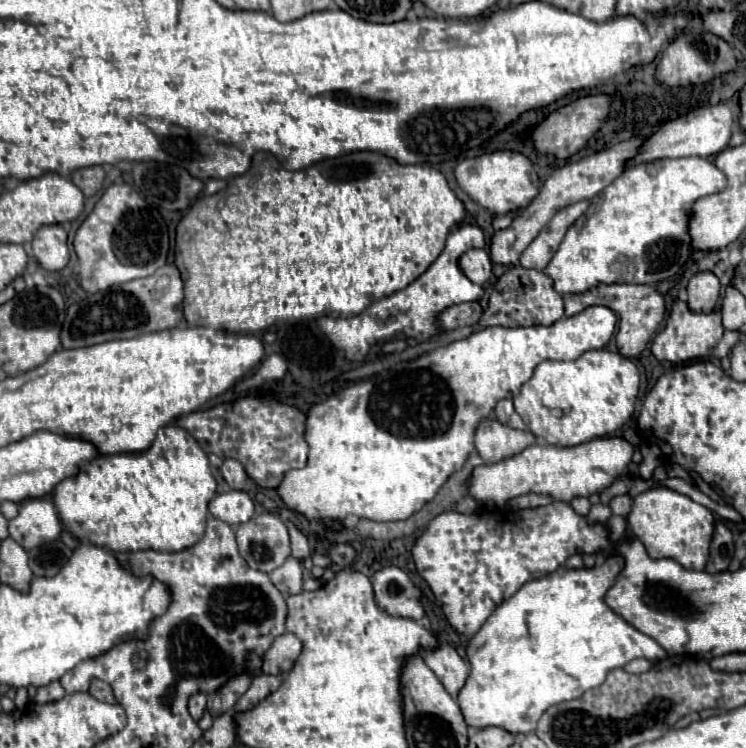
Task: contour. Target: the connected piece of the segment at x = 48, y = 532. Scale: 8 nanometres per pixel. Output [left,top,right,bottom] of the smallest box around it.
[9,498,61,550]

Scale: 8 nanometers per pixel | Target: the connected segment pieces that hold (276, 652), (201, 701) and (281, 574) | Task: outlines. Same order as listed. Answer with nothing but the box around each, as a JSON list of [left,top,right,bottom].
[[263,632,301,674],[189,692,207,722],[269,556,303,594]]

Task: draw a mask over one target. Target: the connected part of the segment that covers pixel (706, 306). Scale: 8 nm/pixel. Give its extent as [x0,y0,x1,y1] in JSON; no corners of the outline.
[687,272,721,312]

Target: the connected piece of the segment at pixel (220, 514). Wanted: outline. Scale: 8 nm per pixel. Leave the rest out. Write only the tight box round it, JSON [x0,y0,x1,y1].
[209,490,255,524]

